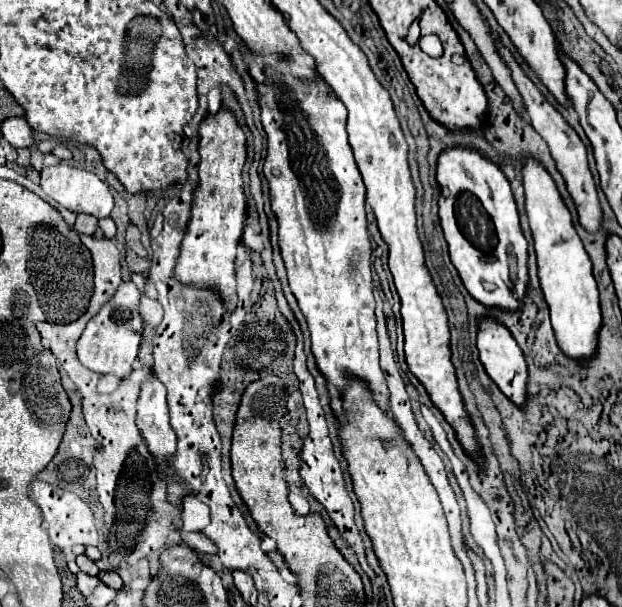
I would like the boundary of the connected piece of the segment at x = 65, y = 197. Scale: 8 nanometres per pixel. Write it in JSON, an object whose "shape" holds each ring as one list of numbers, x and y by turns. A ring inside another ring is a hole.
{"shape":[[66,164,42,168,40,186,50,198,54,198,58,204,62,204,64,208,68,208,76,214,86,212,86,214,92,214,96,218,106,218,106,216,110,216,110,210,114,206,114,198,112,198,108,186,96,174,82,170,82,168,72,168]]}

